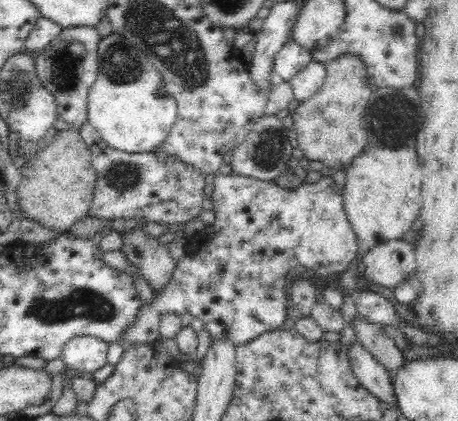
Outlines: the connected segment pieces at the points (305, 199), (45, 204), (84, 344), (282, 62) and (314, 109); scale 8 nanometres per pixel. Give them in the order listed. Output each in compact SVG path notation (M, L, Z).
M222 173L216 174L213 178L214 194L211 198L215 203L214 212L217 214L217 219L213 224L206 225L203 229L202 237L204 242L200 244L192 244L187 247L186 254L176 262L175 269L172 271L168 284L161 286L161 289L153 294L153 300L143 302L136 313L135 319L127 326L126 330L118 336L118 342L127 342L128 344L140 344L145 342L156 341L160 337L160 322L164 314L182 315L188 312L193 317L201 318L204 322L204 327L211 333L212 340L216 338L230 338L236 345L238 343L245 343L256 336L260 336L262 332L274 330L284 325L284 320L287 318L286 301L288 300L288 279L297 270L303 270L312 279L321 280L322 283L330 280L330 276L335 273L343 273L347 270L352 262L356 261L360 256L358 252L358 245L356 242L356 235L348 222L344 205L341 196L341 189L338 188L334 179L331 176L324 176L314 184L300 184L294 190L284 190L278 188L273 181L263 181L249 176L242 176L239 174L224 175Z
M77 130L58 131L48 146L30 154L24 163L19 168L22 181L16 188L21 216L32 218L43 228L55 233L66 231L78 220L89 216L97 174L91 152L82 142Z
M72 336L62 345L60 357L68 369L92 372L106 364L108 345L96 336Z
M289 40L274 58L273 74L278 81L288 82L302 71L313 56L306 49Z
M346 52L324 63L326 78L323 86L310 99L301 100L291 112L299 148L309 160L320 160L334 171L344 169L364 150L367 143L365 108L373 96L374 87L366 64L357 54Z

